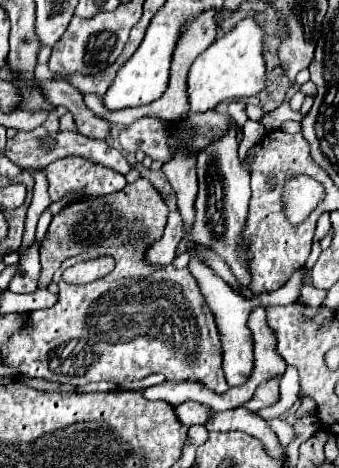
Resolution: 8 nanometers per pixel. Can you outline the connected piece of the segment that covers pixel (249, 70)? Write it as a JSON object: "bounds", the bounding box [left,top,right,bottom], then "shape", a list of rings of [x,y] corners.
{"bounds":[189,16,267,112],"shape":[[[245,16],[239,20],[225,36],[217,38],[189,70],[189,106],[193,112],[203,112],[215,108],[223,100],[255,96],[265,88],[265,58],[263,58],[263,40],[267,32],[255,16]]]}

